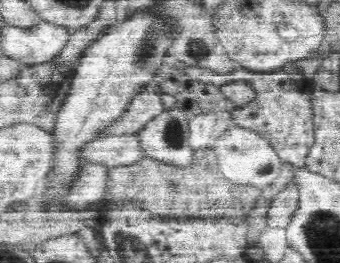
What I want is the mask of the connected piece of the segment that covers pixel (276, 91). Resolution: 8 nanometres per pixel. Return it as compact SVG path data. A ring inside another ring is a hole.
M291 63L269 73L253 72L243 68L231 75L218 75L213 71L194 66L187 67L185 73L197 81L215 86L230 84L232 81L245 81L256 91L257 97L249 104L237 108L232 113L233 120L239 126L265 134L265 138L269 138L268 140L272 142L282 161L289 161L295 169L306 167L305 161L314 144L314 119L310 104L313 85L311 81L303 79L293 69Z

